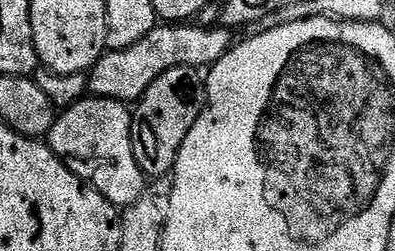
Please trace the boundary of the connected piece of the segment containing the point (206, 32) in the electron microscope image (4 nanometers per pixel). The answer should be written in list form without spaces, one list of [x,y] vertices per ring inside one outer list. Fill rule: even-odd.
[[[159,23],[154,26],[144,39],[132,43],[132,47],[127,49],[112,49],[103,53],[102,58],[94,64],[94,68],[88,73],[88,89],[95,97],[107,97],[113,101],[124,101],[136,103],[164,75],[164,71],[172,71],[176,67],[188,67],[189,69],[201,70],[203,67],[215,65],[223,55],[232,48],[230,41],[231,30],[226,27],[218,29],[201,29],[198,23]]]

